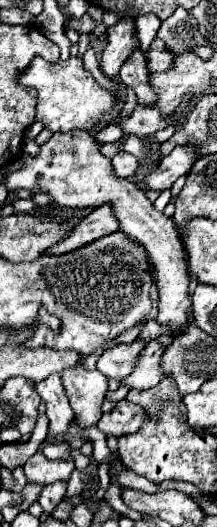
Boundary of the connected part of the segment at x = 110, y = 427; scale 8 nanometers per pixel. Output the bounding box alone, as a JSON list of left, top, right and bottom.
[97,399,147,435]

